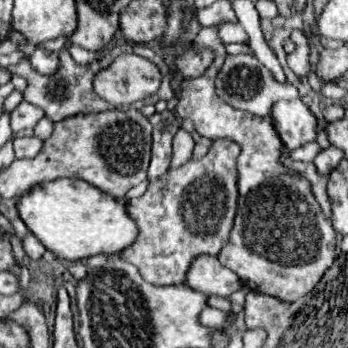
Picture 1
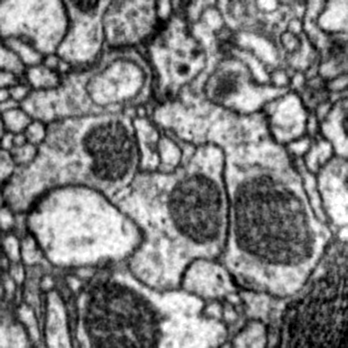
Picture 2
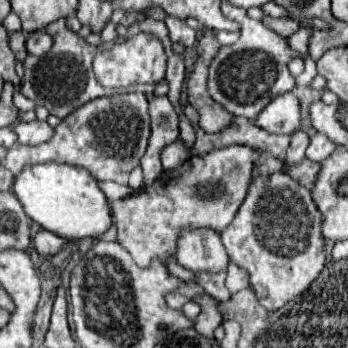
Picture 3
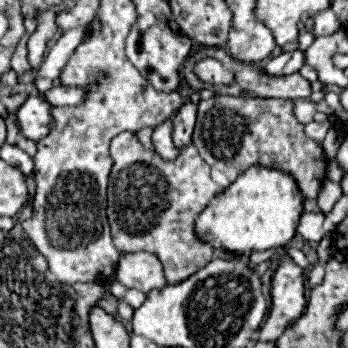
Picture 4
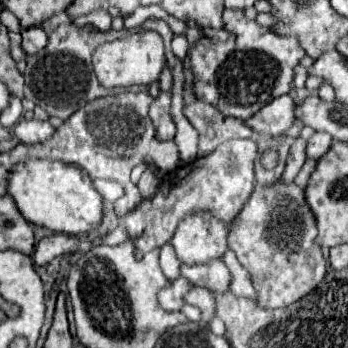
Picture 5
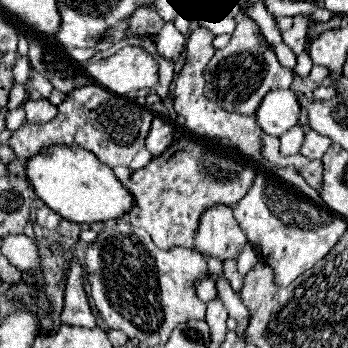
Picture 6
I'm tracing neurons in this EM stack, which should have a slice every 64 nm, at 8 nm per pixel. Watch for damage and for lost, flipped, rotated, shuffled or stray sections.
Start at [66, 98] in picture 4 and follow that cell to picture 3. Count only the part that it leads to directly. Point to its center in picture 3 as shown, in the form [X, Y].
[246, 77]

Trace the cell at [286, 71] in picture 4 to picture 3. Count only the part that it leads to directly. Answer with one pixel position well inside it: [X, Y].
[39, 45]

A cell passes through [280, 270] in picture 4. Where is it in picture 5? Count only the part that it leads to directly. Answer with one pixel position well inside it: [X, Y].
[59, 341]

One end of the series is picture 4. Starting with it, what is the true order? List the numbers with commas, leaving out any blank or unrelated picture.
4, 2, 1, 6, 3, 5

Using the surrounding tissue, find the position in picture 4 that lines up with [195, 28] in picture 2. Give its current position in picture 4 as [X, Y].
[138, 16]

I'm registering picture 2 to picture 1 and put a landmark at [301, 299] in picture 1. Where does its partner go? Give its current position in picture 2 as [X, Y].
[294, 301]

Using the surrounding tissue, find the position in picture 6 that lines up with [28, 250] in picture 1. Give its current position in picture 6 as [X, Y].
[38, 217]

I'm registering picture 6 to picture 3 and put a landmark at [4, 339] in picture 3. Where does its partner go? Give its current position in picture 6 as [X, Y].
[18, 320]

